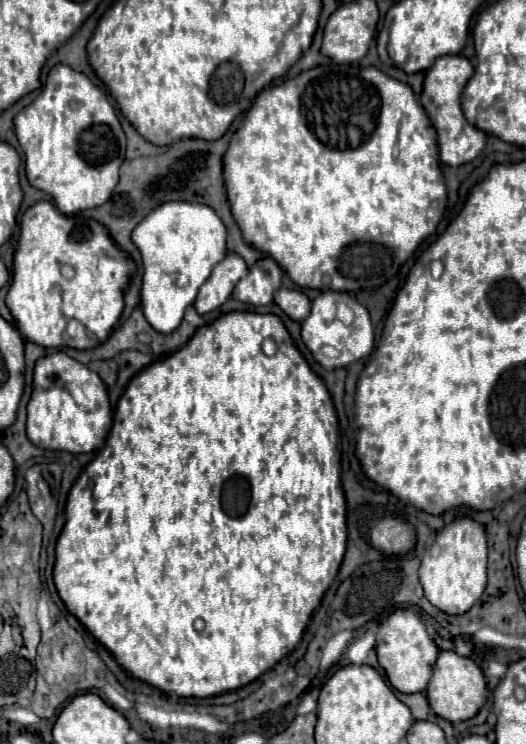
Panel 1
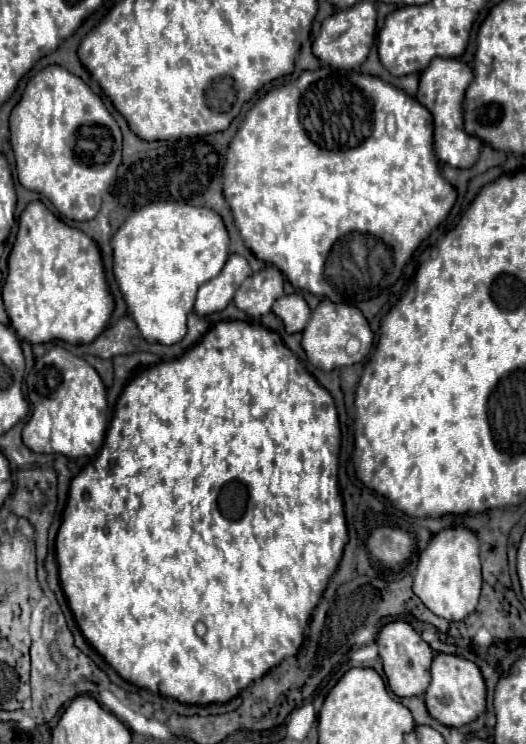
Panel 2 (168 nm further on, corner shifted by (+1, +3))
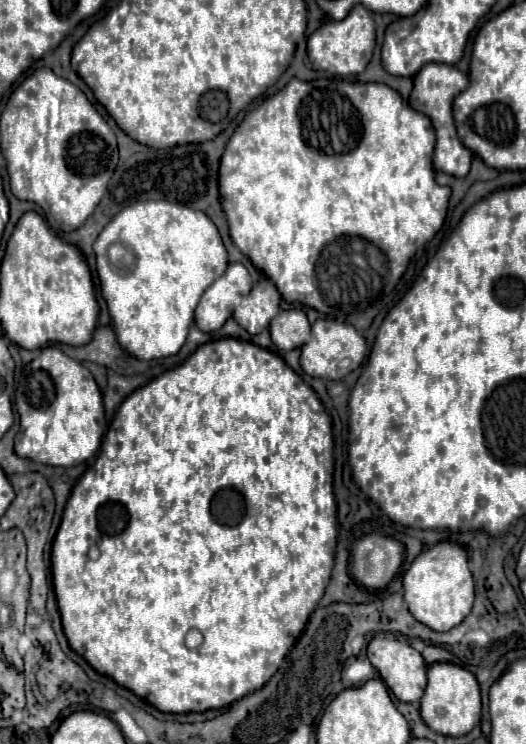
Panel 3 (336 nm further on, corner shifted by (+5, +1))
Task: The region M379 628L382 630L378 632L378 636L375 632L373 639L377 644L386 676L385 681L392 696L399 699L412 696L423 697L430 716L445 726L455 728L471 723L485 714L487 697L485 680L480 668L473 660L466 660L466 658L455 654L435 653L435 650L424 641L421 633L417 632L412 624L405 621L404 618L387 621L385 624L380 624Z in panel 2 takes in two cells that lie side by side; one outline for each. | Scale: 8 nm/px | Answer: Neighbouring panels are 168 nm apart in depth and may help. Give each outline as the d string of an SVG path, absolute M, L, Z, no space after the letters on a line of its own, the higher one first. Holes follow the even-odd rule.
M404 618L387 621L385 624L380 624L379 628L382 630L378 632L378 636L375 632L373 639L377 644L379 657L383 664L388 690L392 696L399 699L412 696L423 697L430 684L430 668L435 650Z
M435 653L430 668L430 684L423 694L430 716L445 726L459 728L473 722L486 711L486 686L480 668L460 655Z

